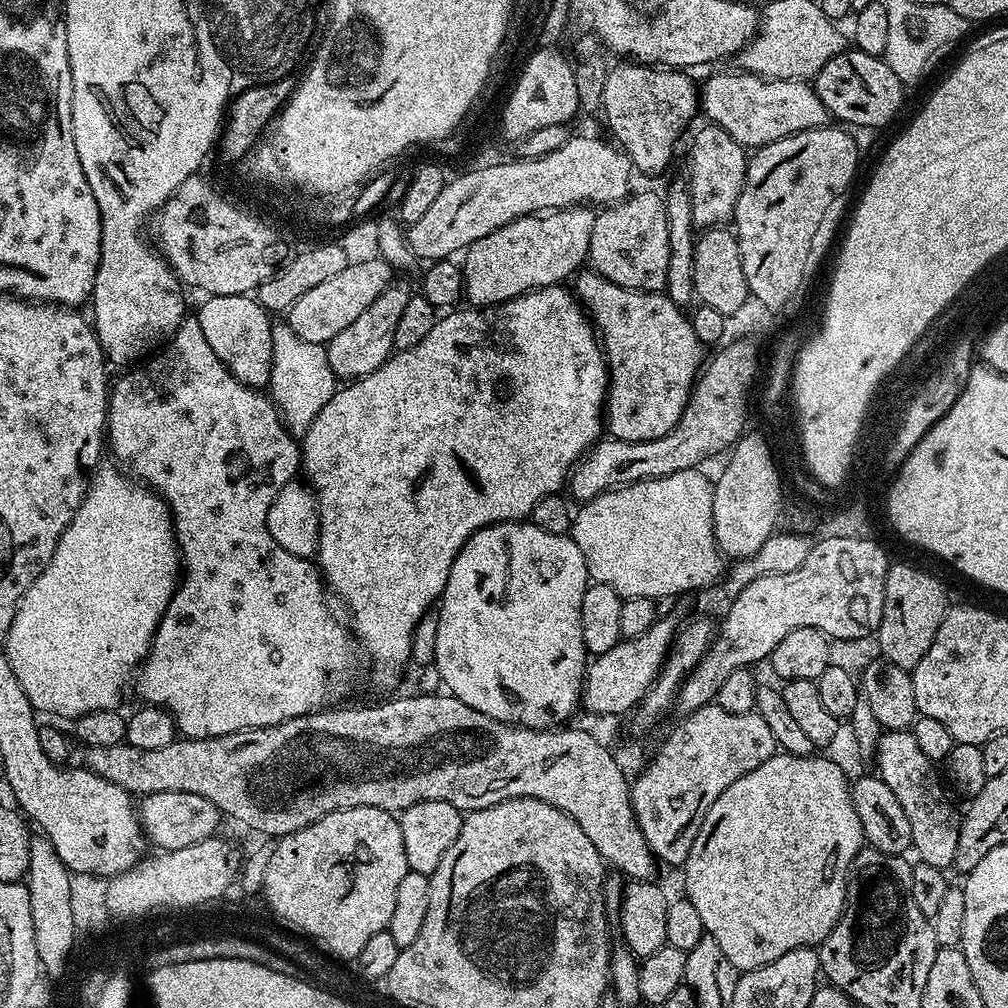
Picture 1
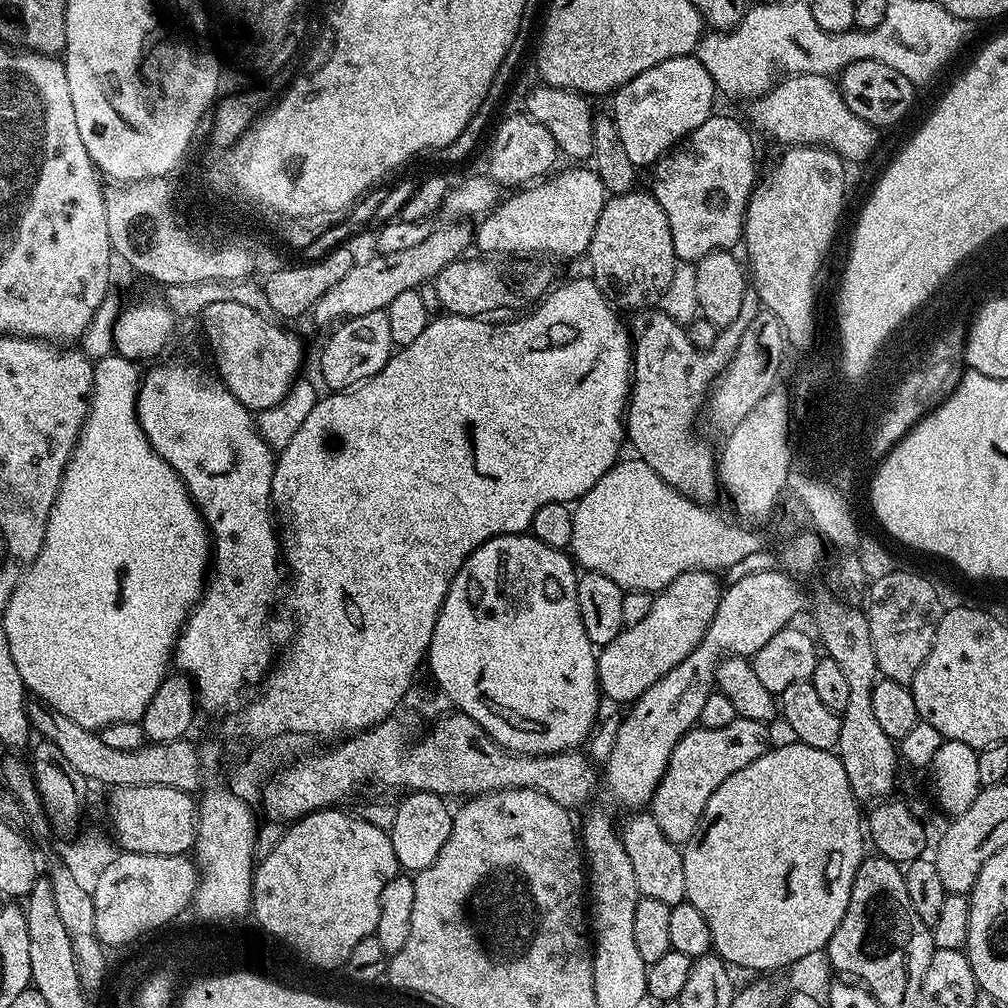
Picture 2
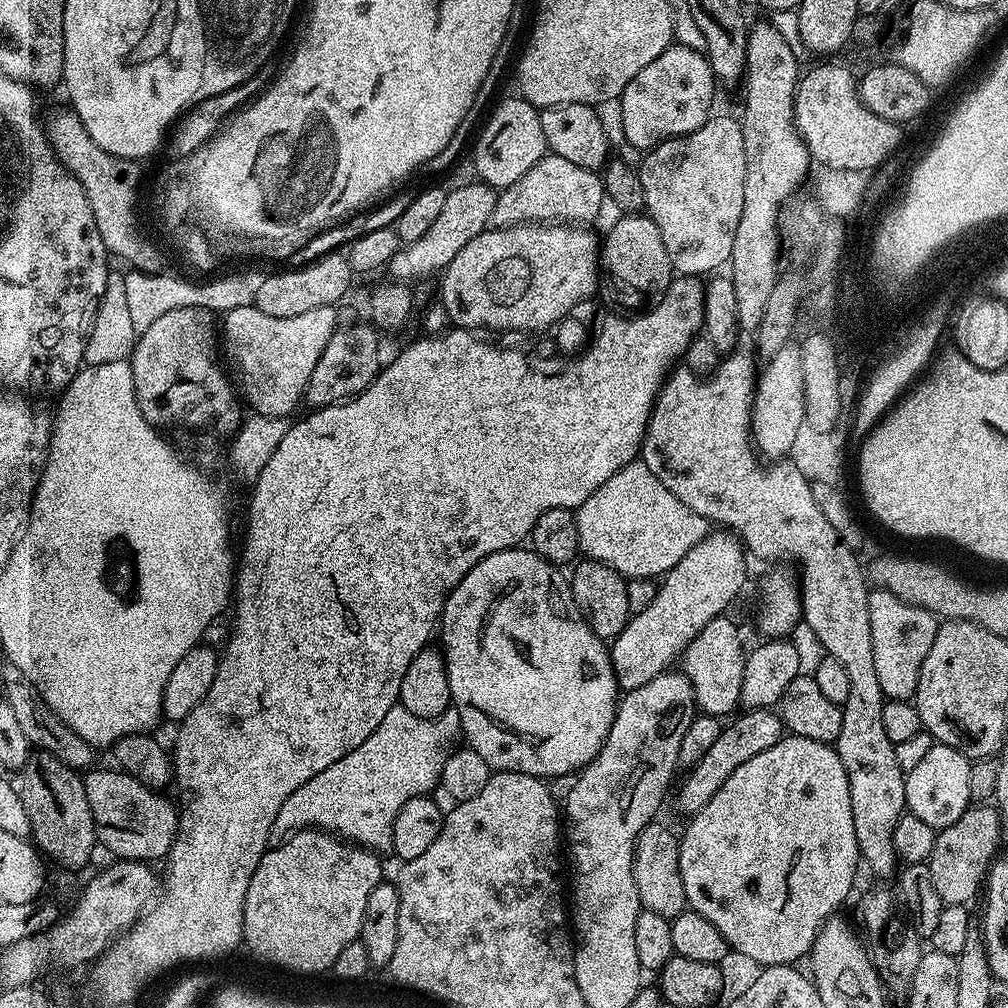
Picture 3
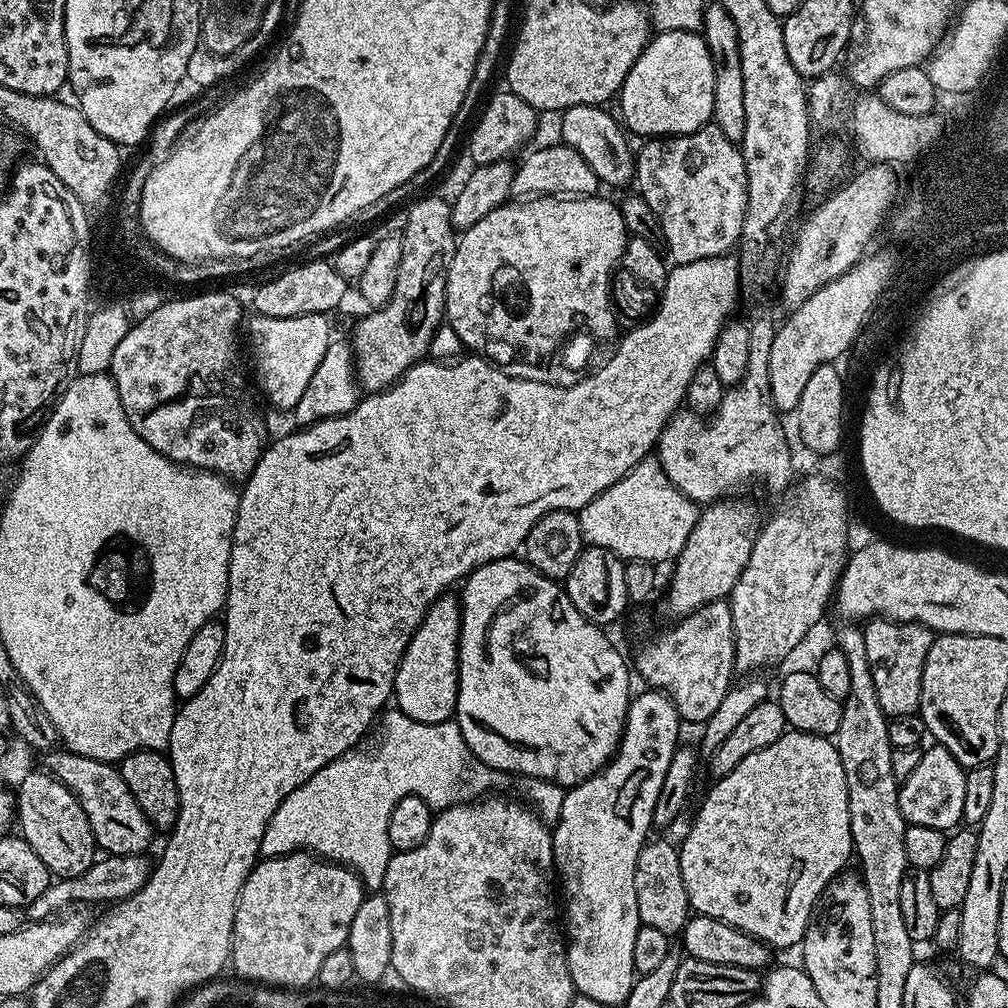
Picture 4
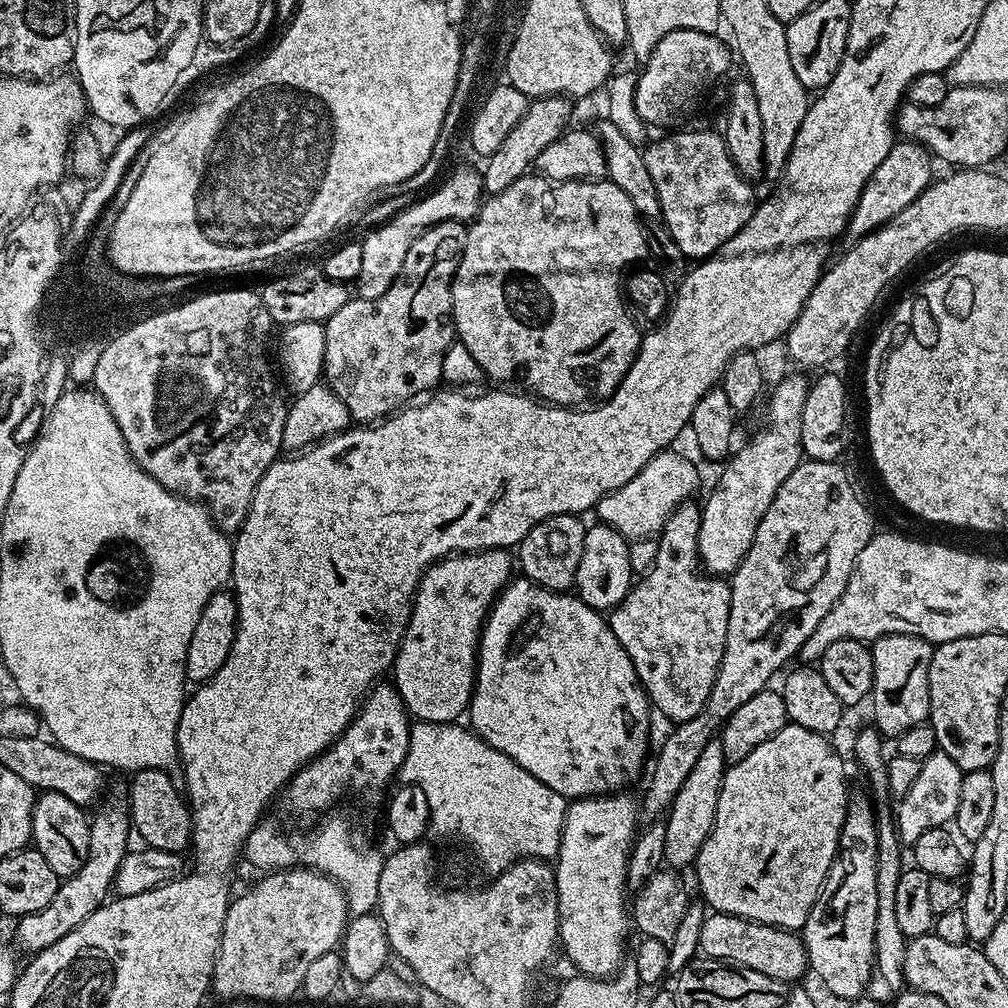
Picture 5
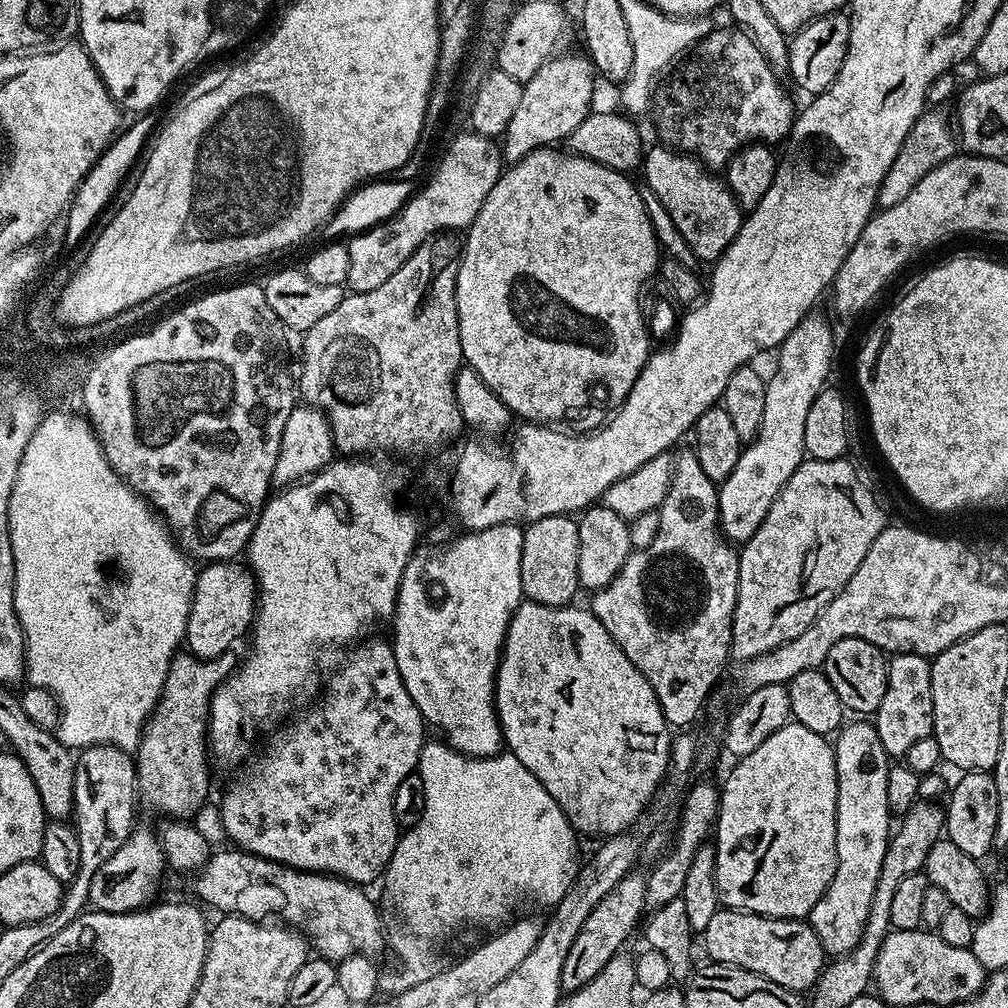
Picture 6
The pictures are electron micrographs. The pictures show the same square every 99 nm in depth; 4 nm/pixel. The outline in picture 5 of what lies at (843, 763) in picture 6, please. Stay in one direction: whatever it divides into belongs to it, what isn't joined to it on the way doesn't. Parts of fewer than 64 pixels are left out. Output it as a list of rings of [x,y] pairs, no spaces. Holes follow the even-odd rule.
[[[853,795],[848,801],[848,813],[840,835],[839,855],[848,869],[840,885],[812,905],[802,929],[804,949],[808,951],[811,975],[816,975],[840,1000],[851,1002],[865,995],[864,987],[874,980],[874,921],[878,919],[878,886],[876,859],[878,834],[877,809],[867,795]]]

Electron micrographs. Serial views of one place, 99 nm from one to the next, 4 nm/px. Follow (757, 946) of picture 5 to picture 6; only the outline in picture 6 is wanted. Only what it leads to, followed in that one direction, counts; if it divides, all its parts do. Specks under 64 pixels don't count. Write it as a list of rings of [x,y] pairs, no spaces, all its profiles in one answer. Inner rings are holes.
[[[721,907],[714,918],[710,918],[702,933],[702,940],[709,961],[744,968],[748,972],[765,976],[770,982],[778,982],[778,986],[791,992],[804,994],[815,989],[820,973],[826,967],[824,947],[822,942],[818,942],[818,934],[814,934],[807,919],[783,920]]]

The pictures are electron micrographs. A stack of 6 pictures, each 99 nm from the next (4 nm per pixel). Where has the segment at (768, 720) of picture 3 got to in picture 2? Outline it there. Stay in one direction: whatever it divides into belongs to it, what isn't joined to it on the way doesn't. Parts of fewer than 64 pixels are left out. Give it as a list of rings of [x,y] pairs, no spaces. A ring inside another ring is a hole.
[[[737,718],[730,722],[730,726],[722,726],[719,730],[697,726],[681,738],[678,746],[674,746],[650,805],[654,822],[662,826],[662,834],[666,834],[670,842],[678,846],[687,844],[696,833],[698,822],[706,810],[706,802],[710,802],[710,794],[714,794],[726,778],[736,776],[742,766],[750,766],[754,758],[768,751],[770,741],[764,728],[767,728],[765,721]]]

